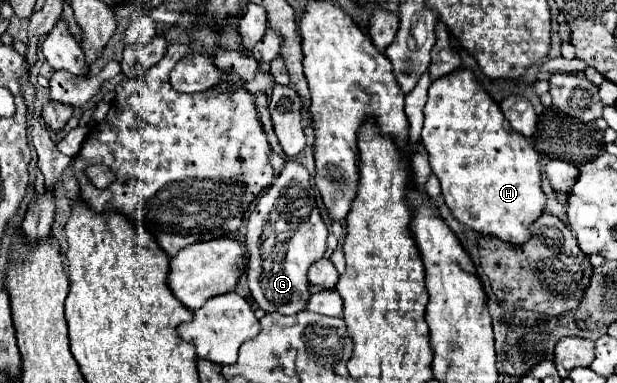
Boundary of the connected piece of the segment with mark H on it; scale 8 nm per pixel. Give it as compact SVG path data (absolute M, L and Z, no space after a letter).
M453 71L447 77L431 83L421 137L429 153L431 171L439 177L445 203L459 223L471 227L481 235L497 237L513 245L523 245L525 241L529 241L529 229L533 221L541 217L547 203L545 193L541 191L539 153L533 149L527 137L511 129L511 125L501 115L499 105L481 89L471 71Z

